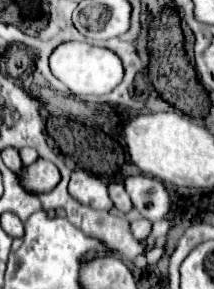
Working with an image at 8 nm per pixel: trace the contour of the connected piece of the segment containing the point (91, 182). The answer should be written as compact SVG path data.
M75 170L71 174L71 182L69 182L69 194L79 200L85 206L91 206L95 210L109 210L113 208L113 202L109 198L107 192L107 184L97 178L95 174L87 172L87 170Z

